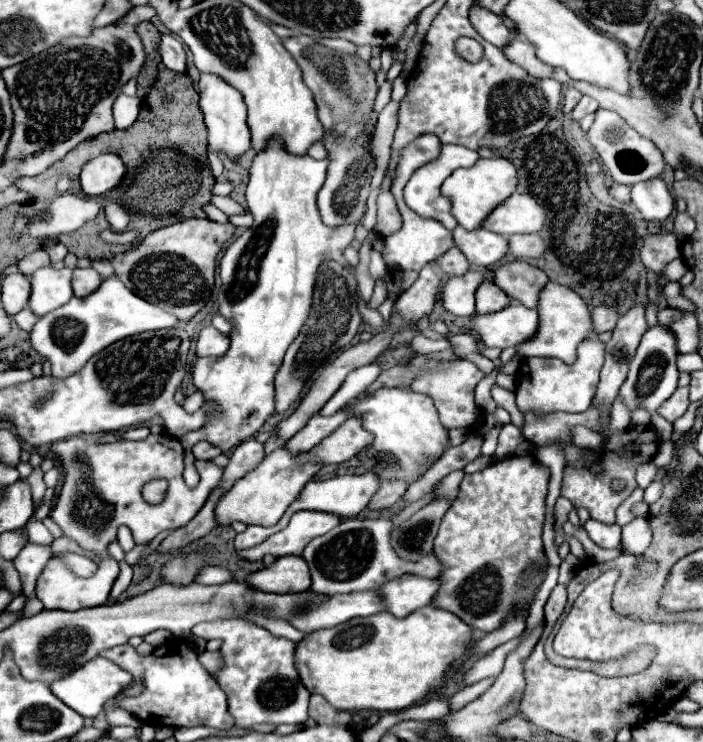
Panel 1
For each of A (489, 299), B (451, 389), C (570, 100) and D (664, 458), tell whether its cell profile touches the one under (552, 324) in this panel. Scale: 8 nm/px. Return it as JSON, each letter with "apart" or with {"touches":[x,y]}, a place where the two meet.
{"A":"apart","B":"apart","C":"apart","D":"apart"}

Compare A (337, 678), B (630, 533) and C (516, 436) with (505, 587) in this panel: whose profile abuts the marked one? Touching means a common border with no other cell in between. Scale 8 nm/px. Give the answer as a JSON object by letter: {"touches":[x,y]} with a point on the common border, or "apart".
{"A":{"touches":[453,614]},"B":"apart","C":{"touches":[504,457]}}

